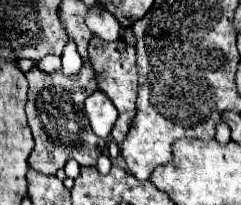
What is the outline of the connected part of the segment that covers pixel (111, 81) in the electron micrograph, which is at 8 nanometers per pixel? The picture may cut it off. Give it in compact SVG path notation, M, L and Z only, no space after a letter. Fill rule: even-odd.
M96 36L90 38L90 64L96 68L96 76L98 76L98 88L114 102L114 106L118 108L120 116L112 128L112 138L120 144L128 130L130 124L136 116L136 90L138 90L138 68L136 68L136 48L124 40L114 40L114 42L106 42L100 40Z

